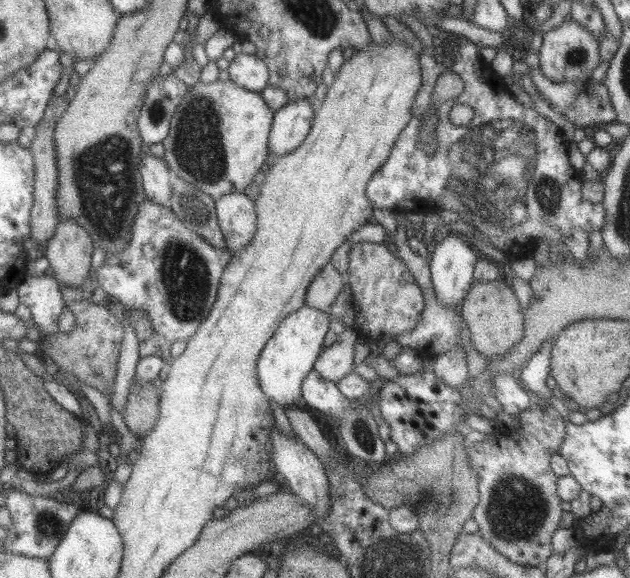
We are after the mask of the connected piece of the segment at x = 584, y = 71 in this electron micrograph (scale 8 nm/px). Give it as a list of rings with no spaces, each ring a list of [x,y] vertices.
[[[565,18],[562,25],[546,31],[541,36],[541,46],[537,53],[539,72],[552,82],[580,82],[590,80],[592,71],[598,66],[598,40],[590,32],[576,24],[572,19]]]

